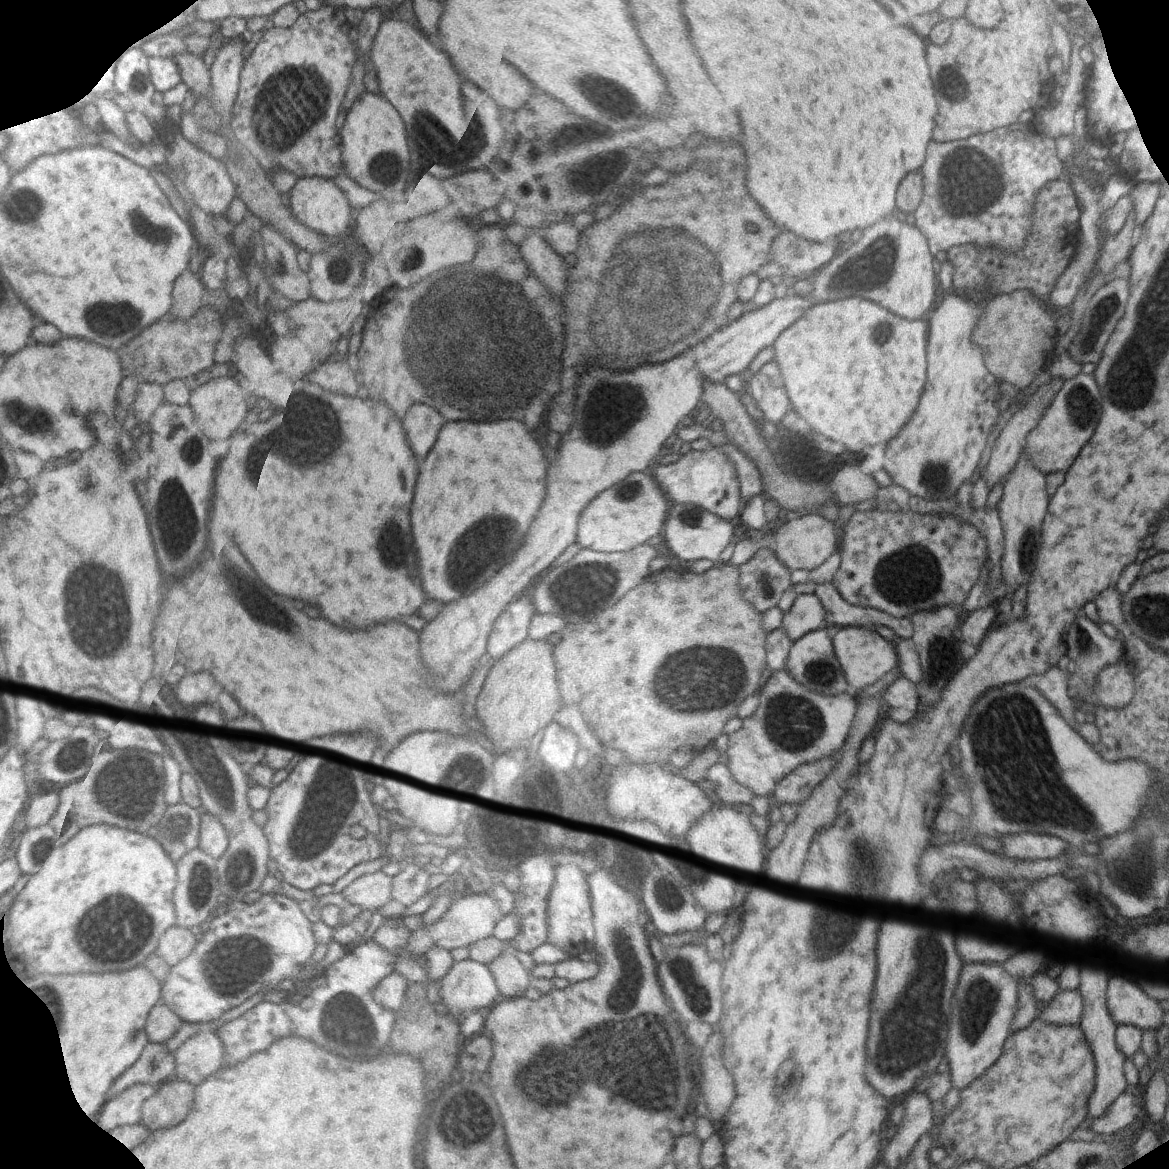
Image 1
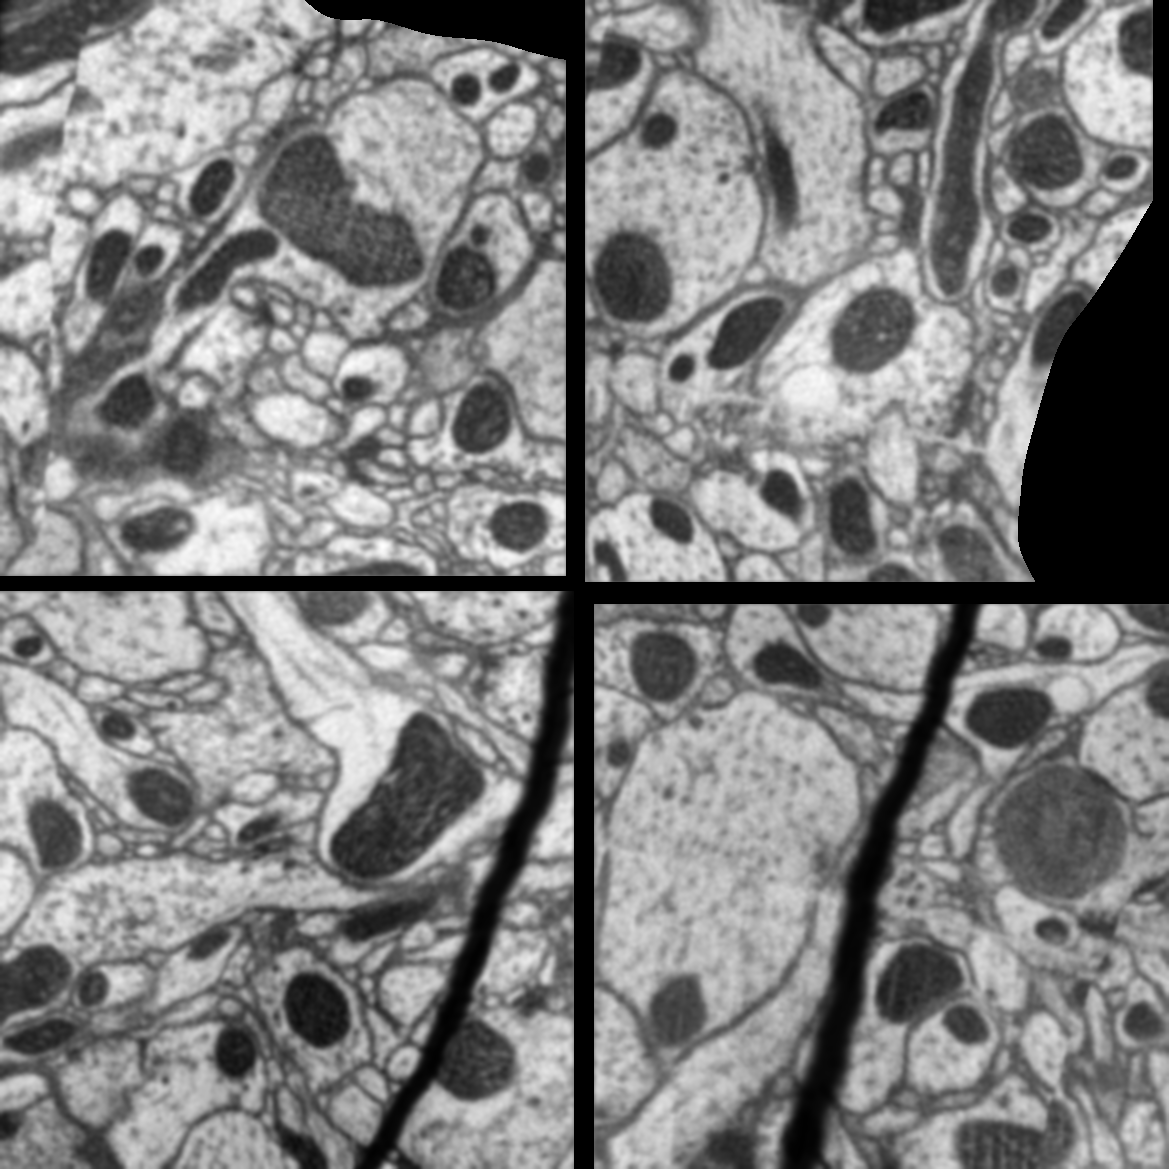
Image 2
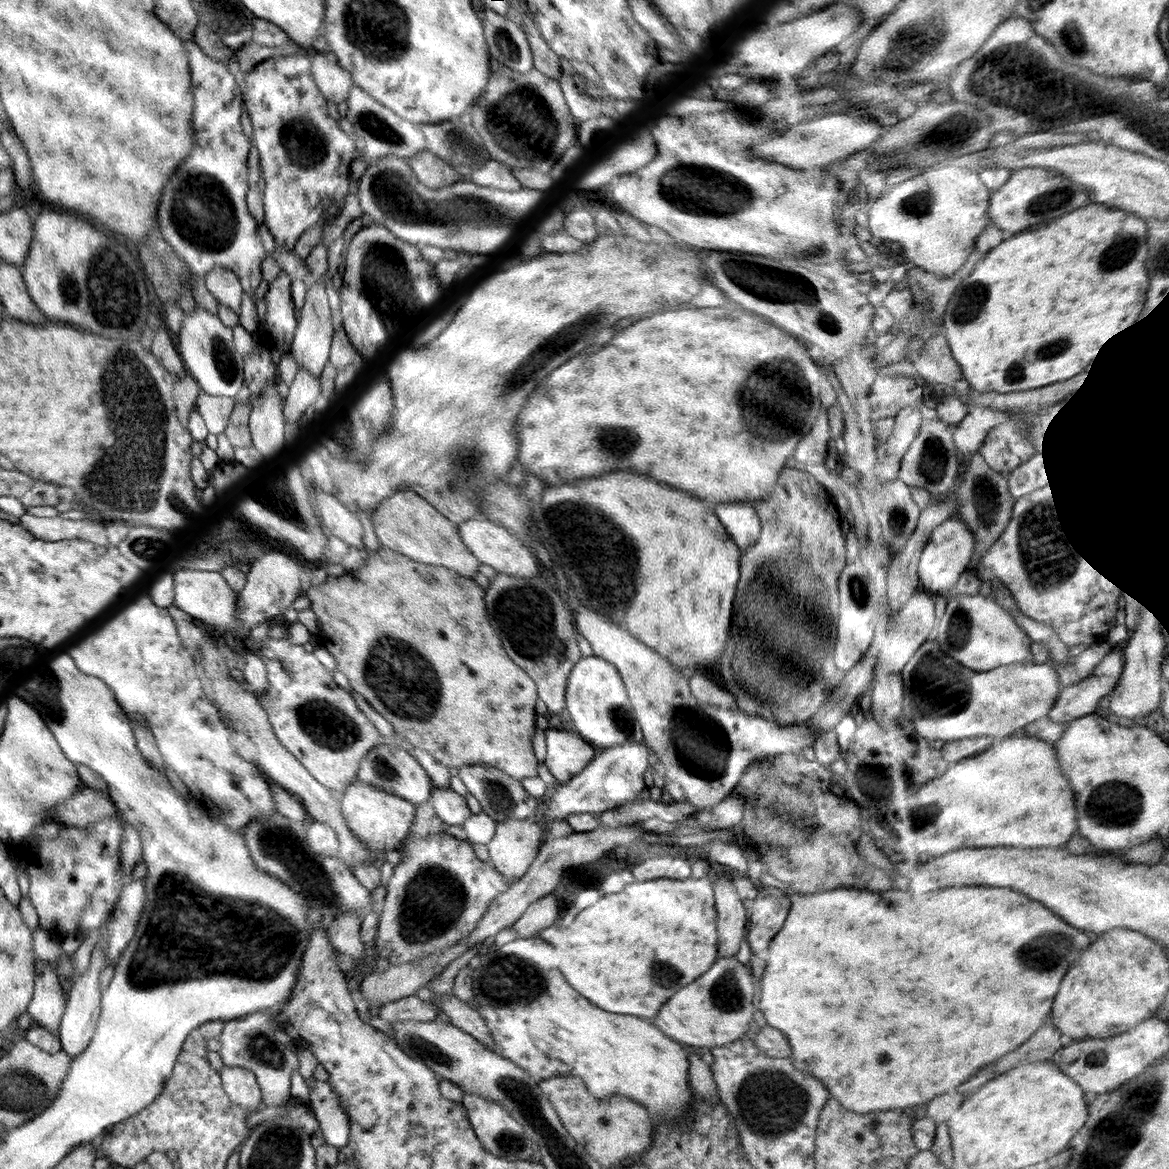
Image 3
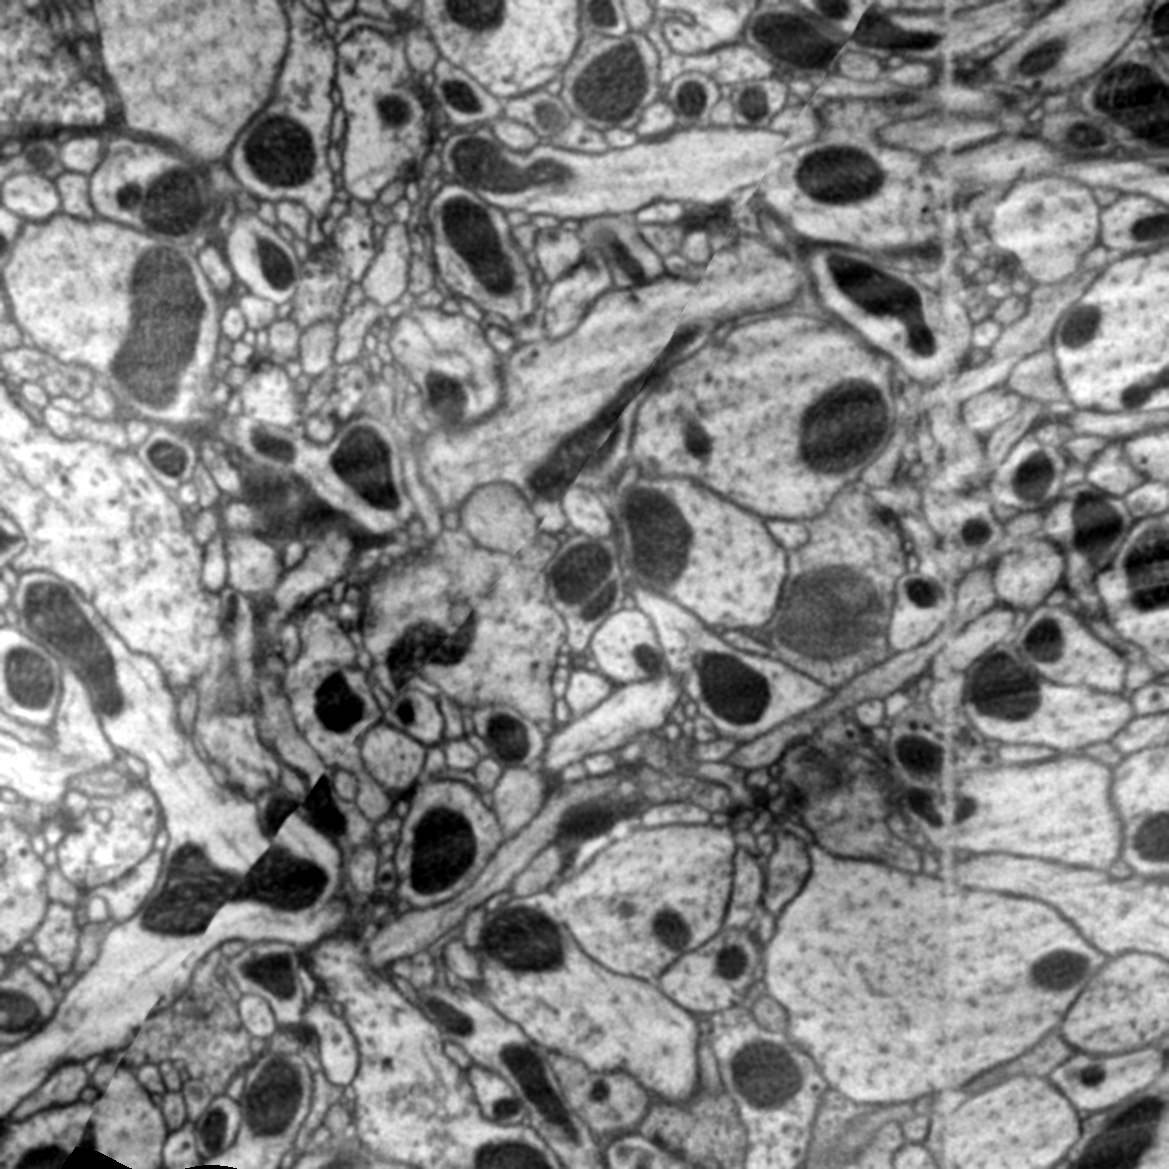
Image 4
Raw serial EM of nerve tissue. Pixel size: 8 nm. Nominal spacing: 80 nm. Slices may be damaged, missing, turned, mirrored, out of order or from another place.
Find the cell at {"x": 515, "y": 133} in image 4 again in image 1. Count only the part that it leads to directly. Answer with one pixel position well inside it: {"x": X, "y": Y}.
{"x": 213, "y": 838}

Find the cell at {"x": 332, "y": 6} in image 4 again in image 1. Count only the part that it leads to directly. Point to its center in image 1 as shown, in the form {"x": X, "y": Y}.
{"x": 155, "y": 1065}

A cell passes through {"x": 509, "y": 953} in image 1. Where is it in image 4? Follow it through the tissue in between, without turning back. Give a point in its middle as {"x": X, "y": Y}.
{"x": 258, "y": 313}

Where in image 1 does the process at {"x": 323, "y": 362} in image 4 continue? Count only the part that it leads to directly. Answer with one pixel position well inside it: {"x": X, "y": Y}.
{"x": 470, "y": 917}

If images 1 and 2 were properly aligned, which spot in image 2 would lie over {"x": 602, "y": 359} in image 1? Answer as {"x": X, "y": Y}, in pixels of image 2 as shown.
{"x": 984, "y": 754}

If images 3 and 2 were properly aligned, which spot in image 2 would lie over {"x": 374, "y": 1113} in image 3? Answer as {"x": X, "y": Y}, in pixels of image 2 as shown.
{"x": 158, "y": 886}

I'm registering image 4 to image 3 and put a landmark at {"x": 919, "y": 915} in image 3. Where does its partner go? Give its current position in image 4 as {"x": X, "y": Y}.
{"x": 946, "y": 908}

